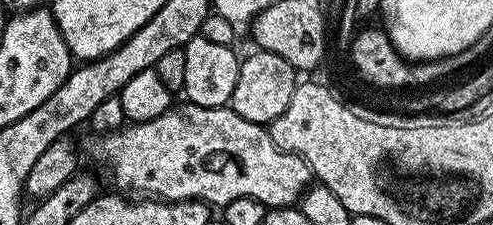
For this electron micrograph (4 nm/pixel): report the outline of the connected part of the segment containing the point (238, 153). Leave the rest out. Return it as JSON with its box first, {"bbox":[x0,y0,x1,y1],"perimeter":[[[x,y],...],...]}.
{"bbox":[86,103,312,207],"perimeter":[[[189,103],[175,104],[164,115],[160,115],[151,121],[140,121],[137,123],[127,124],[116,133],[95,136],[95,141],[90,141],[86,145],[86,153],[94,161],[99,161],[102,165],[110,168],[110,173],[114,176],[114,185],[119,194],[122,195],[141,195],[146,199],[161,199],[163,201],[201,201],[211,207],[221,207],[232,203],[232,199],[244,199],[251,197],[268,207],[294,207],[299,204],[300,198],[311,188],[312,174],[308,163],[303,157],[297,157],[295,153],[285,153],[272,143],[269,132],[263,126],[256,123],[248,123],[248,119],[240,119],[234,110],[229,107],[213,109],[212,107],[200,107]]]}

